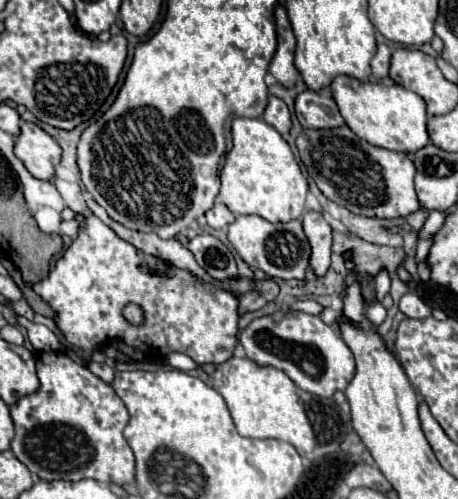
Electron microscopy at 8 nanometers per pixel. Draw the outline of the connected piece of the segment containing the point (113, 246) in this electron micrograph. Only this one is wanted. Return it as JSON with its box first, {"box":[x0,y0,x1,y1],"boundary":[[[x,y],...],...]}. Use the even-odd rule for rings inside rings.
{"box":[30,175,238,365],"boundary":[[[58,175],[50,183],[70,209],[86,215],[86,225],[78,231],[78,239],[64,251],[50,275],[30,285],[30,289],[56,311],[58,327],[72,345],[82,349],[84,359],[108,339],[122,339],[142,353],[168,355],[178,351],[192,357],[196,365],[224,363],[232,357],[238,345],[238,299],[232,293],[216,291],[188,271],[168,267],[168,263],[144,255],[130,243],[118,239],[110,227],[88,213],[76,183],[64,181]],[[130,303],[136,303],[144,313],[140,325],[124,317],[124,307]]]}

